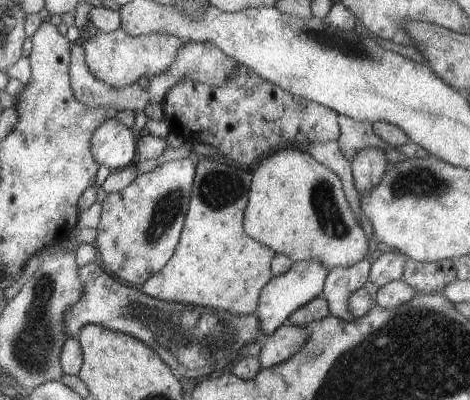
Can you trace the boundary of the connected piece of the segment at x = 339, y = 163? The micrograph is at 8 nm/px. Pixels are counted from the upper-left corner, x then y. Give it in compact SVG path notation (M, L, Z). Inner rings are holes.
M326 141L326 143L310 143L304 150L308 152L316 161L328 167L340 179L342 191L350 203L350 209L354 209L354 217L358 217L360 195L354 189L353 177L351 174L351 165L347 159L344 159L342 152L338 149L335 141Z

